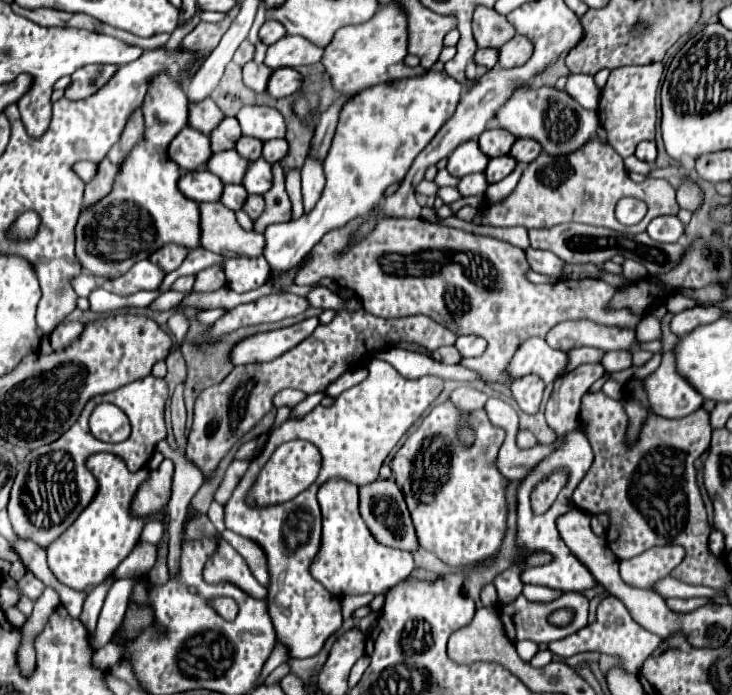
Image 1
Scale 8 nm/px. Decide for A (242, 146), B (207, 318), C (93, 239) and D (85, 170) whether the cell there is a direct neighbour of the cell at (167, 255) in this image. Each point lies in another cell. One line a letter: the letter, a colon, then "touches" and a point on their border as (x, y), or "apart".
A: apart
B: apart
C: touches (169, 244)
D: apart

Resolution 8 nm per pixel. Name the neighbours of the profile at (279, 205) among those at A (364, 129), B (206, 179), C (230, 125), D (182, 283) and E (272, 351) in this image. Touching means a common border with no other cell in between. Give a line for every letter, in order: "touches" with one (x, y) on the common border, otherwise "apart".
A: touches (276, 222)
B: apart
C: apart
D: apart
E: apart

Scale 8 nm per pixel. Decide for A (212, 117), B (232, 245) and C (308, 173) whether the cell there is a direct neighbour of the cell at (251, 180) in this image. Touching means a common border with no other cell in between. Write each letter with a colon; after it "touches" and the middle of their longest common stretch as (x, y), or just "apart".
A: apart
B: apart
C: apart

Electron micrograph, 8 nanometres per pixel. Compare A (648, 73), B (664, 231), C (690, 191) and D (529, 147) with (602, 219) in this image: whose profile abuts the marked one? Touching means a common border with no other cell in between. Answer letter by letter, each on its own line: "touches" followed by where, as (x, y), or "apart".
A: touches (614, 149)
B: touches (664, 214)
C: touches (676, 199)
D: touches (534, 159)

